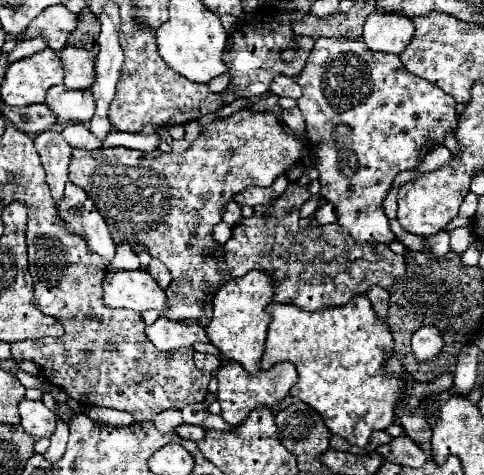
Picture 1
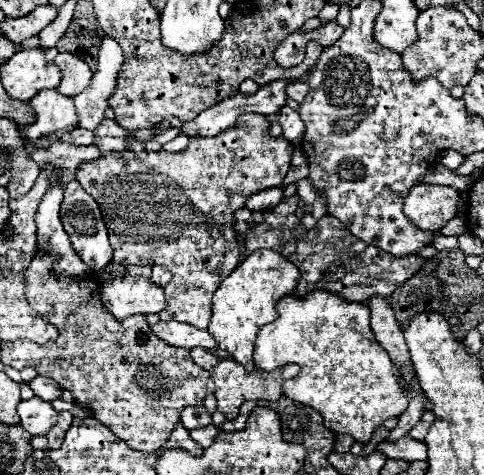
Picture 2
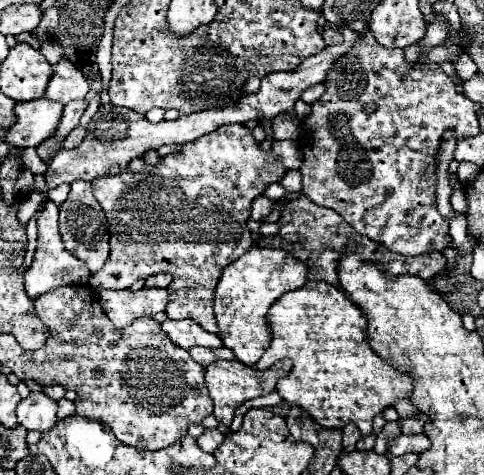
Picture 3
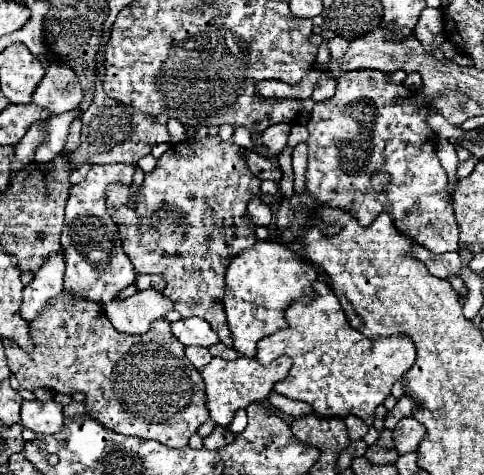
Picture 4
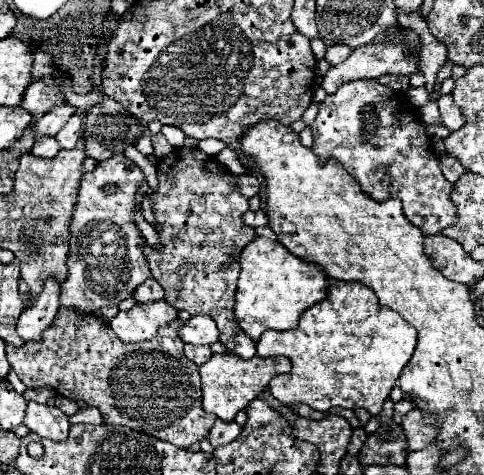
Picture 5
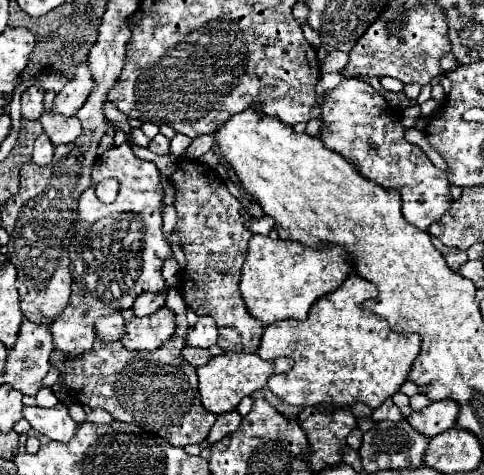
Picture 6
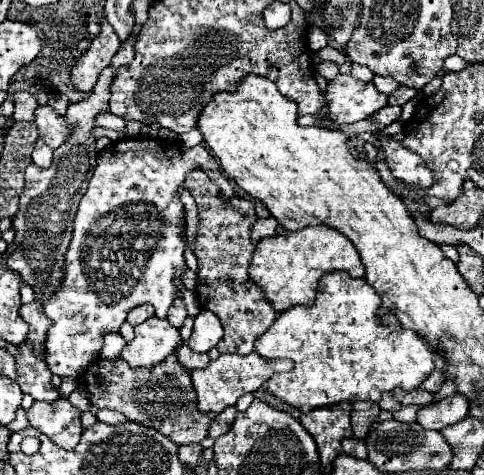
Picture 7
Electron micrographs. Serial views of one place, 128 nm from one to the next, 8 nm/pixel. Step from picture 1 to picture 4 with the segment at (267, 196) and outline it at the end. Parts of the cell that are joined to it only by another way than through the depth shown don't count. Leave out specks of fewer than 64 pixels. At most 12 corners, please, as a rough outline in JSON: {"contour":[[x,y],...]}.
{"contour":[[260,198],[248,204],[248,216],[254,226],[268,226],[272,212]]}

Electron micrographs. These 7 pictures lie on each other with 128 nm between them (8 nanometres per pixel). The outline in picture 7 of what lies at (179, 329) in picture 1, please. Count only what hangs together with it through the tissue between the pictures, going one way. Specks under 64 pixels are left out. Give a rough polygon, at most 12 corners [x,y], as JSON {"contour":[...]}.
{"contour":[[214,312],[194,318],[188,346],[208,352],[220,342],[222,324]]}

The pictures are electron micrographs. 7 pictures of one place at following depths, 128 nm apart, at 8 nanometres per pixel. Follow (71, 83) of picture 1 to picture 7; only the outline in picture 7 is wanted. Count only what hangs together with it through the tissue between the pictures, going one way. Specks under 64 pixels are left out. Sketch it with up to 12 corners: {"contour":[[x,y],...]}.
{"contour":[[30,92],[14,94],[14,122],[34,120],[38,108]]}

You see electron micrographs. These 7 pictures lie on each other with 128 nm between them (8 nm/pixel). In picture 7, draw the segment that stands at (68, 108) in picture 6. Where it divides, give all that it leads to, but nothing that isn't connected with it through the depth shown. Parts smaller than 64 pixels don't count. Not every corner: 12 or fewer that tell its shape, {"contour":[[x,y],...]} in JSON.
{"contour":[[104,14],[102,30],[72,68],[76,90],[90,92],[120,48]]}

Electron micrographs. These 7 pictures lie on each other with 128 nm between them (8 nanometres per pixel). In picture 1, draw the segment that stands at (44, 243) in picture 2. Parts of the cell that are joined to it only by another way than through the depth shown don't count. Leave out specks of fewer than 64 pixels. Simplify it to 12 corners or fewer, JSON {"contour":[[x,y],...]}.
{"contour":[[58,130],[38,134],[34,146],[54,204],[64,196],[72,148]]}

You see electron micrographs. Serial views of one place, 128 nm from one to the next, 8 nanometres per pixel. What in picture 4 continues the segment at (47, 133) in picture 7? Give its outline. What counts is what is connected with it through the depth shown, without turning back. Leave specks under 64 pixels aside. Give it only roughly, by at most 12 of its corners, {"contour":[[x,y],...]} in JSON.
{"contour":[[80,120],[70,124],[66,152],[74,152],[80,146]]}

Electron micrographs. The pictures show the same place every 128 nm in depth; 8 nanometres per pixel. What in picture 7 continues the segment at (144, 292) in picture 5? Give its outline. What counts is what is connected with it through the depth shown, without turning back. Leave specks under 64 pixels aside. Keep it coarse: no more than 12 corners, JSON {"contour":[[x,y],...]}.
{"contour":[[140,304],[128,312],[126,322],[138,326],[150,316],[154,308]]}

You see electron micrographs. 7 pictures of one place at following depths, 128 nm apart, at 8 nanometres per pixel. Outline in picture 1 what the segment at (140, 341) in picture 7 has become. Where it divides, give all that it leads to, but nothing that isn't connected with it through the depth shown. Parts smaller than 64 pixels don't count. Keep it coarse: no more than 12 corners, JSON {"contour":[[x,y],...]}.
{"contour":[[150,274],[104,278],[104,304],[164,312],[166,296]]}

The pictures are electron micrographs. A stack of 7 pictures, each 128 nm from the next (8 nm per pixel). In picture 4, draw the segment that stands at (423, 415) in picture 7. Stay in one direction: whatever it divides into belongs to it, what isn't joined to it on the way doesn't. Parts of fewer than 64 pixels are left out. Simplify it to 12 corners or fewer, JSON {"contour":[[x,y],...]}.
{"contour":[[406,416],[394,428],[400,454],[414,452],[426,434],[424,426]]}

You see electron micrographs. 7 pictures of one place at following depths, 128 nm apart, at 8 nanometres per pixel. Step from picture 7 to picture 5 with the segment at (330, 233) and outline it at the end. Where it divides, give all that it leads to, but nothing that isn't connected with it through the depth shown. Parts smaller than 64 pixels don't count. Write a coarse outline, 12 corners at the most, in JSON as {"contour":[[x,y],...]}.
{"contour":[[280,242],[240,254],[236,318],[258,340],[328,296],[328,276]]}

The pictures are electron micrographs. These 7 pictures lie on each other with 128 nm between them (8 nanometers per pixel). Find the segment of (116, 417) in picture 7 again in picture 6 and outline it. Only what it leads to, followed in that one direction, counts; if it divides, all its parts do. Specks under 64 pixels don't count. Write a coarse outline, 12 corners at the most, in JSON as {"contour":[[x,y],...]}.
{"contour":[[102,408],[90,410],[86,422],[112,424],[114,418]]}

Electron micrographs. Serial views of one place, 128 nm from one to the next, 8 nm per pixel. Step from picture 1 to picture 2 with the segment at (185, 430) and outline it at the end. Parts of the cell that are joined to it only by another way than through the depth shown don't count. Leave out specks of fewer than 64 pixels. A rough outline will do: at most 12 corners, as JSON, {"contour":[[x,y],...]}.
{"contour":[[214,424],[190,430],[190,438],[208,448],[218,436]]}

